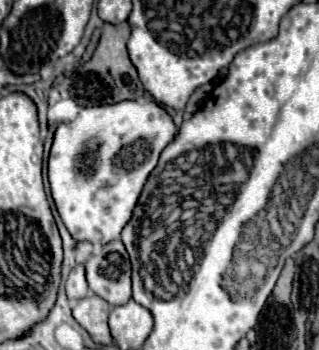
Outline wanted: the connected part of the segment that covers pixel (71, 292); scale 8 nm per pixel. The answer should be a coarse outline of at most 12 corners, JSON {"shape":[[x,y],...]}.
{"shape":[[84,267],[70,271],[66,281],[66,297],[70,301],[88,297]]}

